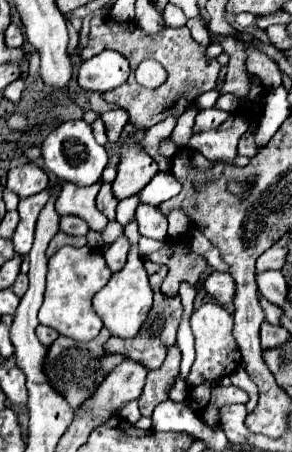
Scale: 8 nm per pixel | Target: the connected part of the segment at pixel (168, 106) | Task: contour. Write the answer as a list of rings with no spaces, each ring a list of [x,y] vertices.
[[[92,16],[88,46],[80,48],[78,54],[80,54],[82,60],[88,60],[88,58],[100,54],[102,50],[120,52],[130,62],[130,70],[136,70],[142,60],[154,58],[160,64],[164,64],[164,68],[168,72],[168,80],[156,90],[144,88],[134,80],[134,76],[128,76],[128,80],[120,88],[102,94],[102,98],[106,102],[126,110],[128,116],[130,116],[130,124],[138,130],[148,130],[150,126],[162,122],[166,116],[180,118],[184,114],[184,110],[198,108],[196,106],[198,96],[216,88],[218,72],[222,68],[218,64],[218,60],[210,60],[206,56],[206,48],[202,44],[194,42],[194,38],[190,36],[190,30],[186,26],[180,26],[180,28],[164,26],[158,34],[146,34],[132,20],[130,22],[118,22],[110,16]]]

